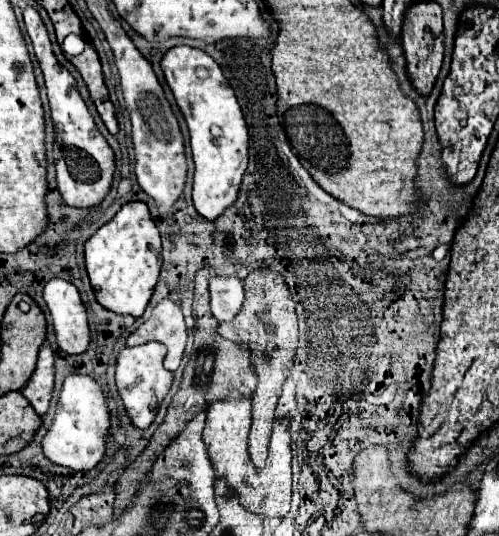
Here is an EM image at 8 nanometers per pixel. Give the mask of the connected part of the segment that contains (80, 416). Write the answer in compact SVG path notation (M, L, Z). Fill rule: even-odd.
M70 374L64 380L58 406L60 408L54 416L52 428L42 440L46 458L74 472L88 472L96 468L106 454L106 438L110 430L110 410L108 410L108 402L102 388L90 376Z

